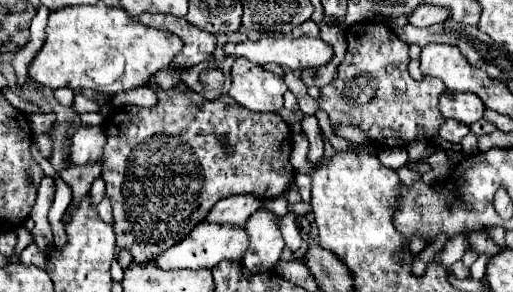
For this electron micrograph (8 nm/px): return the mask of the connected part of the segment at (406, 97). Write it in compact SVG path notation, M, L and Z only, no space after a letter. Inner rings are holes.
M362 22L358 26L352 26L346 30L346 40L348 40L348 50L346 58L338 66L336 78L320 90L318 104L322 110L328 112L332 128L338 126L356 126L364 132L366 140L372 142L376 148L378 146L408 146L414 140L430 140L438 136L440 126L444 124L444 116L438 110L438 98L446 90L442 80L424 76L420 82L416 82L408 74L408 44L402 42L390 28L386 26L374 26L374 22Z

